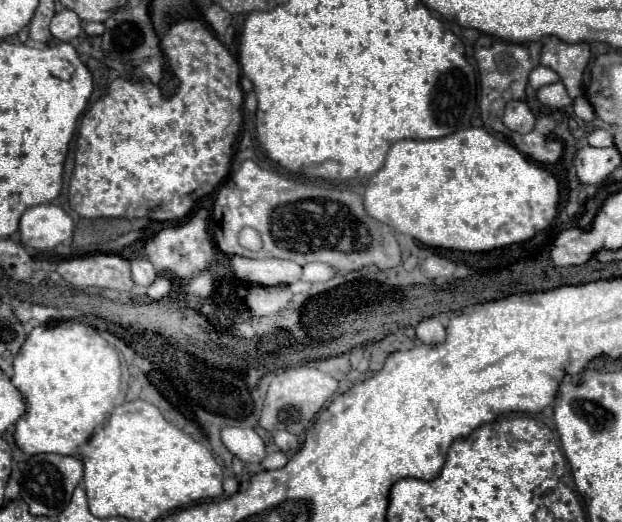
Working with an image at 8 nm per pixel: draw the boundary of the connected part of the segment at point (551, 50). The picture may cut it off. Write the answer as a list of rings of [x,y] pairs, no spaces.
[[[550,37],[544,43],[540,65],[550,67],[558,73],[560,81],[566,87],[568,95],[573,100],[584,93],[584,69],[590,61],[588,43],[564,43],[558,37]]]

